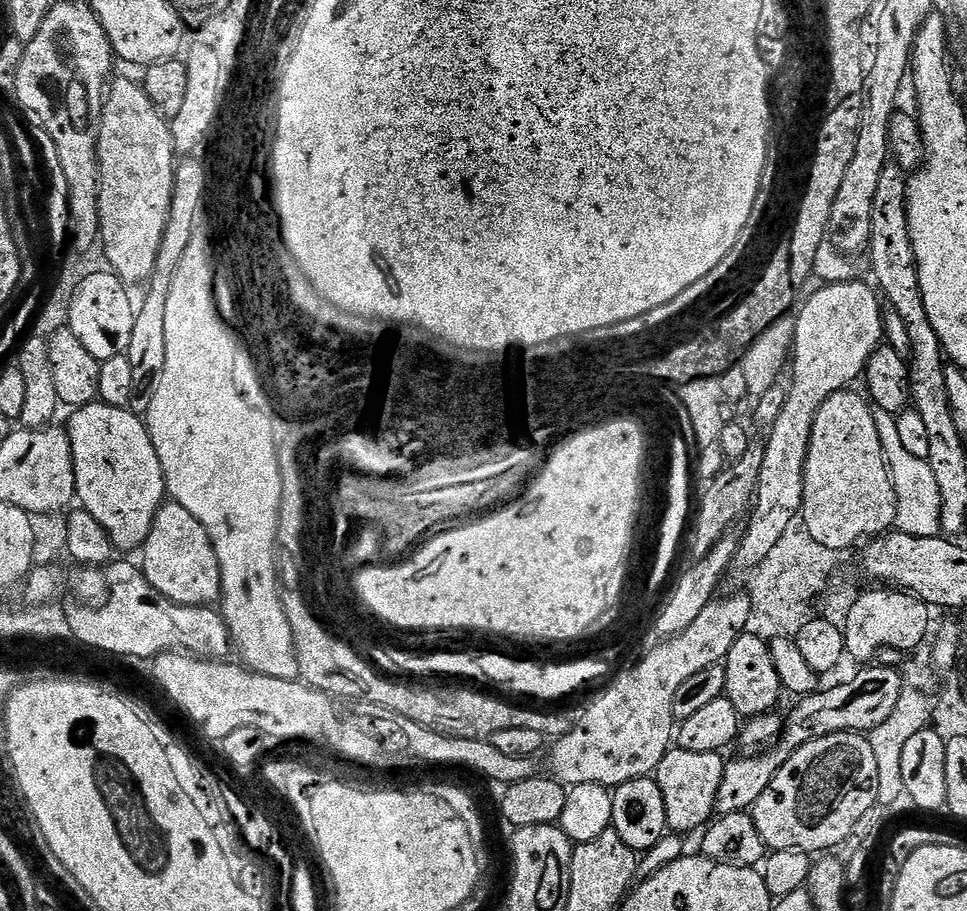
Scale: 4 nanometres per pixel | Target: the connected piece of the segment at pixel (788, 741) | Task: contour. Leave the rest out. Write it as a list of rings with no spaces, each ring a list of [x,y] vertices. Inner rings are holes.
[[[892,666],[861,668],[864,669],[849,684],[836,684],[833,688],[825,687],[809,696],[799,697],[795,701],[796,709],[787,713],[784,730],[773,747],[755,754],[740,754],[737,760],[729,759],[725,763],[722,786],[716,799],[716,812],[720,816],[752,809],[754,802],[758,802],[758,797],[766,791],[766,786],[774,782],[774,774],[778,774],[780,767],[795,754],[797,748],[806,746],[806,742],[839,732],[869,734],[889,718],[902,695],[906,680]]]

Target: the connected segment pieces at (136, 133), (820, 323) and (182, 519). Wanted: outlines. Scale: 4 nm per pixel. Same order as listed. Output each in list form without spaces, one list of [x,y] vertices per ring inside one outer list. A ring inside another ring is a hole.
[[[115,80],[111,81],[110,87],[106,92],[104,111],[100,114],[100,133],[98,134],[98,146],[96,147],[96,157],[100,163],[100,235],[98,240],[101,245],[104,243],[104,256],[108,259],[107,267],[115,272],[125,284],[135,286],[135,284],[140,283],[143,285],[145,282],[151,281],[152,278],[152,271],[158,258],[158,250],[162,246],[164,232],[168,229],[178,155],[176,146],[172,142],[172,130],[169,121],[154,106],[152,99],[144,93],[143,87],[137,81],[135,84],[132,80]]]
[[[855,280],[827,283],[816,291],[796,314],[792,349],[792,382],[788,401],[767,435],[758,491],[749,515],[748,528],[741,535],[740,548],[732,562],[730,576],[736,580],[758,570],[778,544],[786,528],[804,506],[804,468],[813,434],[814,418],[826,398],[849,387],[868,368],[870,358],[885,341],[884,308],[879,293]]]
[[[175,502],[161,504],[142,549],[144,577],[166,598],[186,606],[212,606],[220,599],[220,567],[214,546],[198,518]]]

